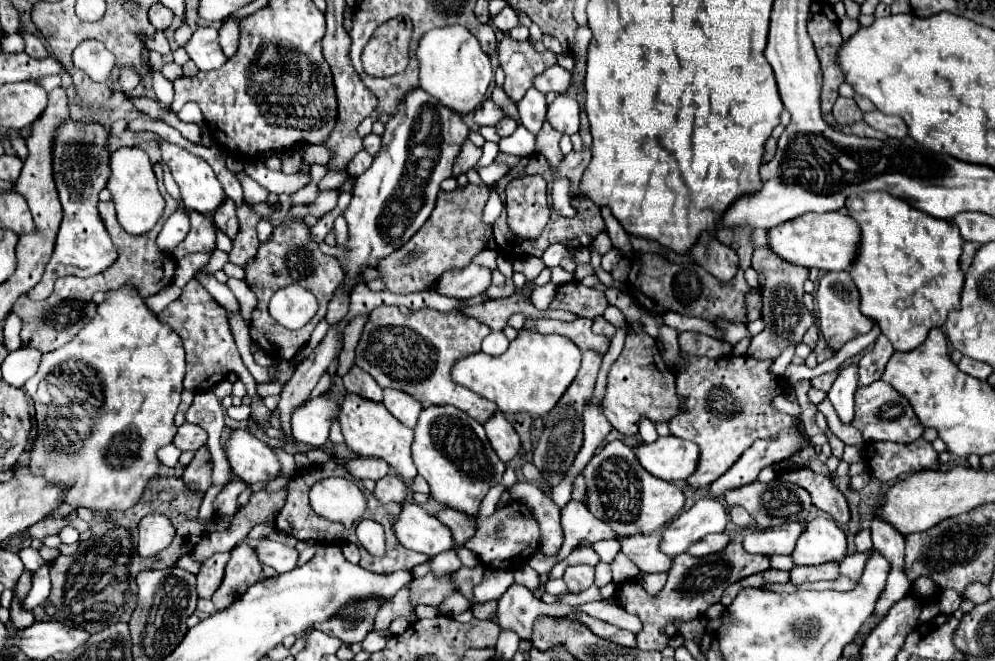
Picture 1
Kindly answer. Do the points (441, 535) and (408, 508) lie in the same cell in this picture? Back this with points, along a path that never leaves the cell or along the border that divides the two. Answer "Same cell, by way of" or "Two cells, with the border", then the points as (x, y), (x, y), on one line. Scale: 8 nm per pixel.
Same cell, by way of (435, 537)

